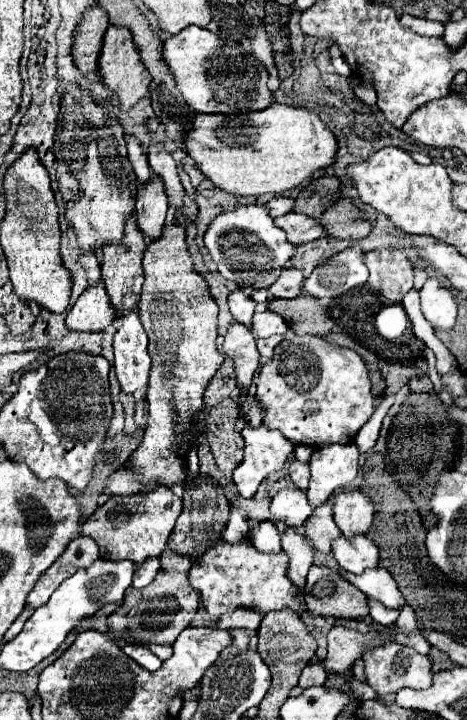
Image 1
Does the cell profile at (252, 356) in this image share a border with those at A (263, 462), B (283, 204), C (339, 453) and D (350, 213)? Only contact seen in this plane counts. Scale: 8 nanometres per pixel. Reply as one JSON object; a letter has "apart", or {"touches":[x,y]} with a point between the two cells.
{"A":"apart","B":"apart","C":"apart","D":"apart"}

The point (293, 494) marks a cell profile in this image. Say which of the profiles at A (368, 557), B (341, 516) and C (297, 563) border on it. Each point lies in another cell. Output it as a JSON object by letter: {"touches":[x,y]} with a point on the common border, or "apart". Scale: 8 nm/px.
{"A":"apart","B":"apart","C":{"touches":[288,526]}}

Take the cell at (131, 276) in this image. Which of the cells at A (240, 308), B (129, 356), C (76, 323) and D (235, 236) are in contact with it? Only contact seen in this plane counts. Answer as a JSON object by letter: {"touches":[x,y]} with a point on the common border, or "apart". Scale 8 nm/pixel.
{"A":"apart","B":{"touches":[127,312]},"C":{"touches":[109,298]},"D":"apart"}

